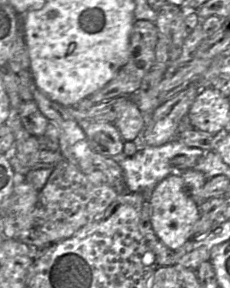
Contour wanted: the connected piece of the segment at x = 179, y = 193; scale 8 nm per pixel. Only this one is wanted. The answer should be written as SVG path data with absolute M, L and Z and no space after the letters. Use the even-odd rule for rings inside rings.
M171 174L160 181L150 193L148 202L152 228L165 246L176 251L192 239L192 230L200 218L200 211L180 175Z

